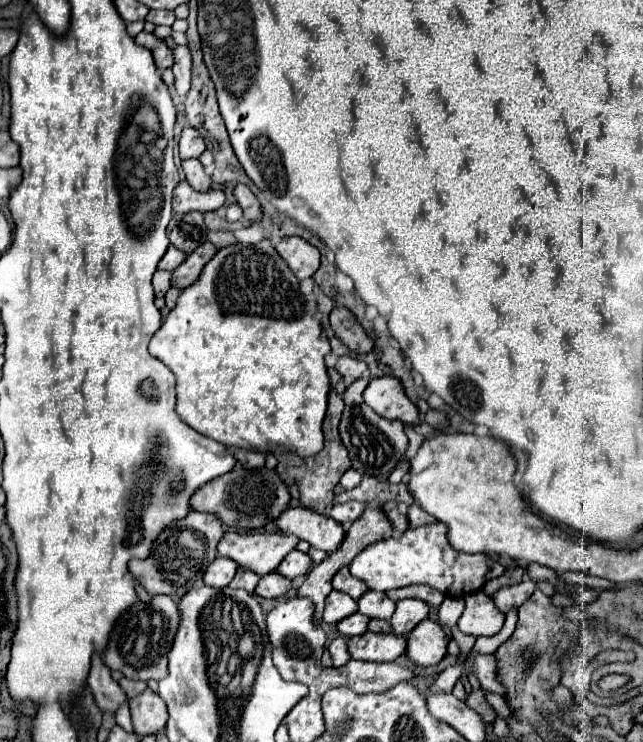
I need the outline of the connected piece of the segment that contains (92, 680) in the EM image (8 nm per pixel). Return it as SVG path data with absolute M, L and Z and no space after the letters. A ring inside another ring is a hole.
M100 653L92 655L92 667L90 667L86 685L90 687L96 705L104 713L106 711L114 713L124 701L128 701L128 697L124 695L120 685L110 677L110 669L104 665Z

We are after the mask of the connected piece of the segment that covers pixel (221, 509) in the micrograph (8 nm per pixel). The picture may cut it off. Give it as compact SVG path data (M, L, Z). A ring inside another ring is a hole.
M234 467L226 475L220 475L218 479L212 479L210 483L196 489L194 495L190 497L190 507L194 511L204 511L204 513L216 515L228 527L258 529L258 527L266 525L266 517L278 519L278 515L288 505L288 501L290 501L288 487L278 477L276 471L270 471L266 467L262 467L262 469Z

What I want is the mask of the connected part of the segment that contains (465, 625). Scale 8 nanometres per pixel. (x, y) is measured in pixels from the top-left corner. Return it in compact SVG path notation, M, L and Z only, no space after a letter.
M476 591L474 595L466 597L466 609L458 621L458 627L462 633L470 635L496 635L504 625L504 613L494 605L494 601L484 595L482 591Z

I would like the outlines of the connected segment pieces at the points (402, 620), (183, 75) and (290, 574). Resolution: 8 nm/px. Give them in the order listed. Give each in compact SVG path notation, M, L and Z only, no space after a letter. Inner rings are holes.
M402 599L396 603L396 611L394 611L390 623L398 635L406 635L426 617L428 617L426 603L422 603L420 599Z
M176 47L174 49L174 77L176 77L176 91L180 97L184 97L190 89L190 79L192 79L192 55L188 47Z
M294 549L284 557L284 561L278 567L278 573L288 577L288 579L294 579L298 575L306 575L310 565L312 565L312 557L308 553L302 553L302 551Z

